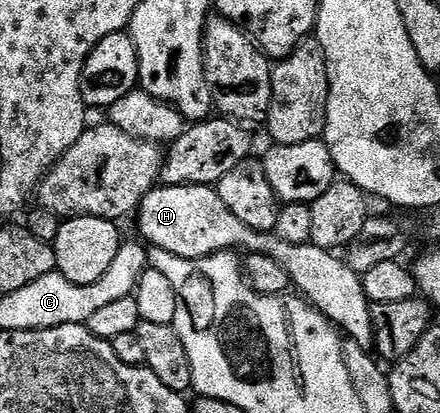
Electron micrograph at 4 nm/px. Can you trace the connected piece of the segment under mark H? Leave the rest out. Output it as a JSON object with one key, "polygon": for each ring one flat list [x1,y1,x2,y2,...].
{"polygon":[[209,184,204,186,155,186,142,200,136,213,136,219,138,219,138,232,143,236,141,239,150,248,159,248,168,254,176,254,180,258,199,260,217,252,233,249,235,247,233,244,239,244,240,247,247,248,245,250,247,253,258,253,280,262,280,266,284,266,288,274,293,291,303,297,307,304,312,305,321,316,325,316,343,337,355,340,357,344,363,346,373,345,374,327,370,318,372,305,364,294,361,275,354,273,346,264,345,259,331,249,321,248,312,243,289,244,279,236,269,232,257,232,244,226,244,222,240,222,240,218,236,218,236,214,232,214,232,210,224,206,217,187]]}

